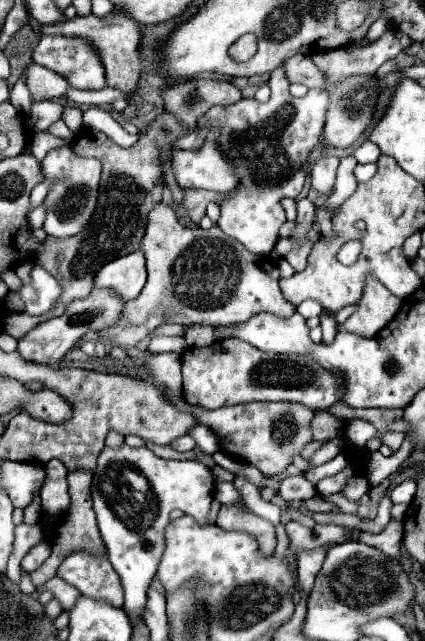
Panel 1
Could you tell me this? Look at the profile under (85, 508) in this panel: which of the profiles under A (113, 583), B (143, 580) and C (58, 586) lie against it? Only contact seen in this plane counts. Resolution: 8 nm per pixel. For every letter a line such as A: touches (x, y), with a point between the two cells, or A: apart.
A: touches (77, 551)
B: touches (95, 514)
C: touches (45, 581)

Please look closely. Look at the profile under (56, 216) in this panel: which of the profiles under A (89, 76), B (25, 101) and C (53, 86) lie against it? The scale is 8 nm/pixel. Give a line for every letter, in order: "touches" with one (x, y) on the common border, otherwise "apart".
A: apart
B: apart
C: apart

